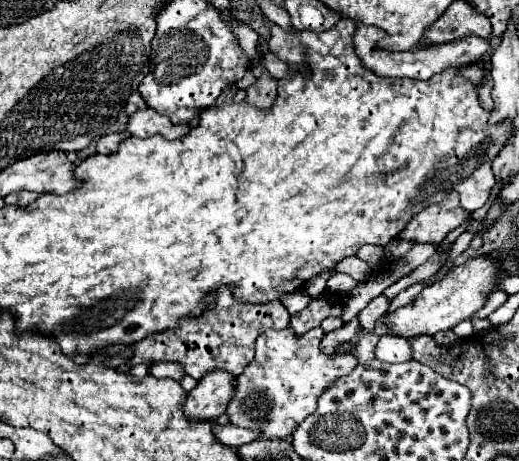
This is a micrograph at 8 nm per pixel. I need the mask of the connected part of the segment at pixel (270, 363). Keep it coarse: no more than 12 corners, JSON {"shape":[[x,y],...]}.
{"shape":[[321,327],[263,331],[225,411],[263,439],[291,437],[357,365],[323,355]]}

